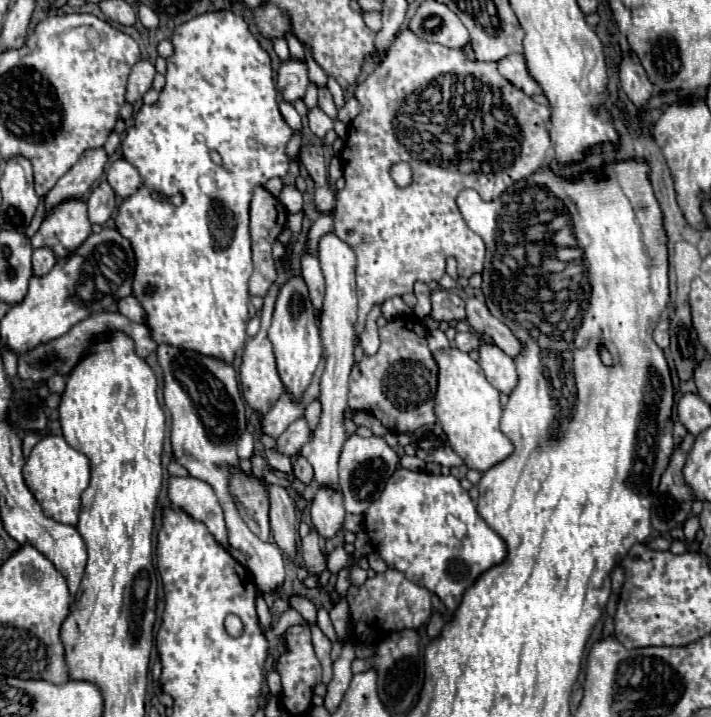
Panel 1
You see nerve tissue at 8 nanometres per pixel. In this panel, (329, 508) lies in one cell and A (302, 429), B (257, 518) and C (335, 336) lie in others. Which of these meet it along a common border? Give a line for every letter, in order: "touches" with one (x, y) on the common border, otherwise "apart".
A: apart
B: apart
C: touches (328, 486)

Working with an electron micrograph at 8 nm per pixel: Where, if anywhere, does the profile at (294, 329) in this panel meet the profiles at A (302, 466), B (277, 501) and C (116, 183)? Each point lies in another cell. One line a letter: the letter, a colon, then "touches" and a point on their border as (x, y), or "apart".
A: apart
B: apart
C: apart

